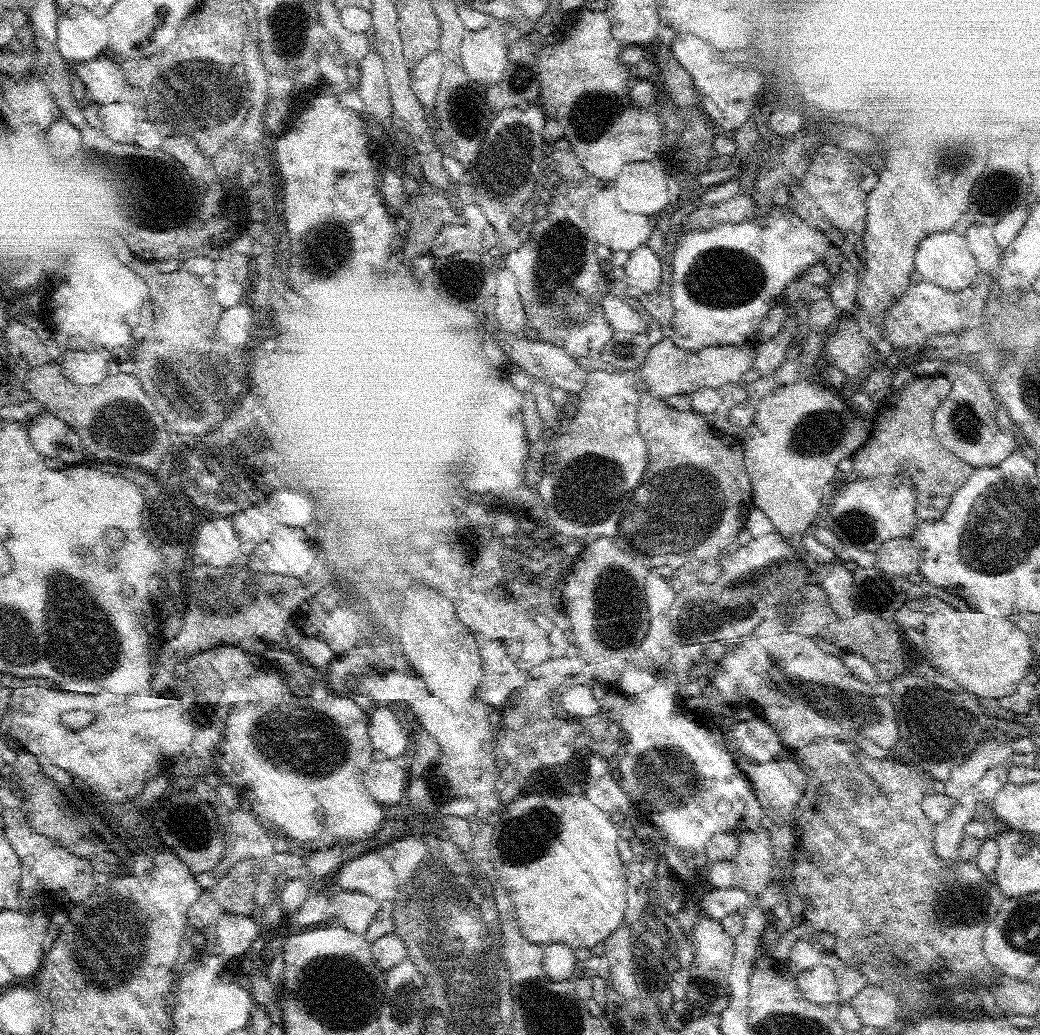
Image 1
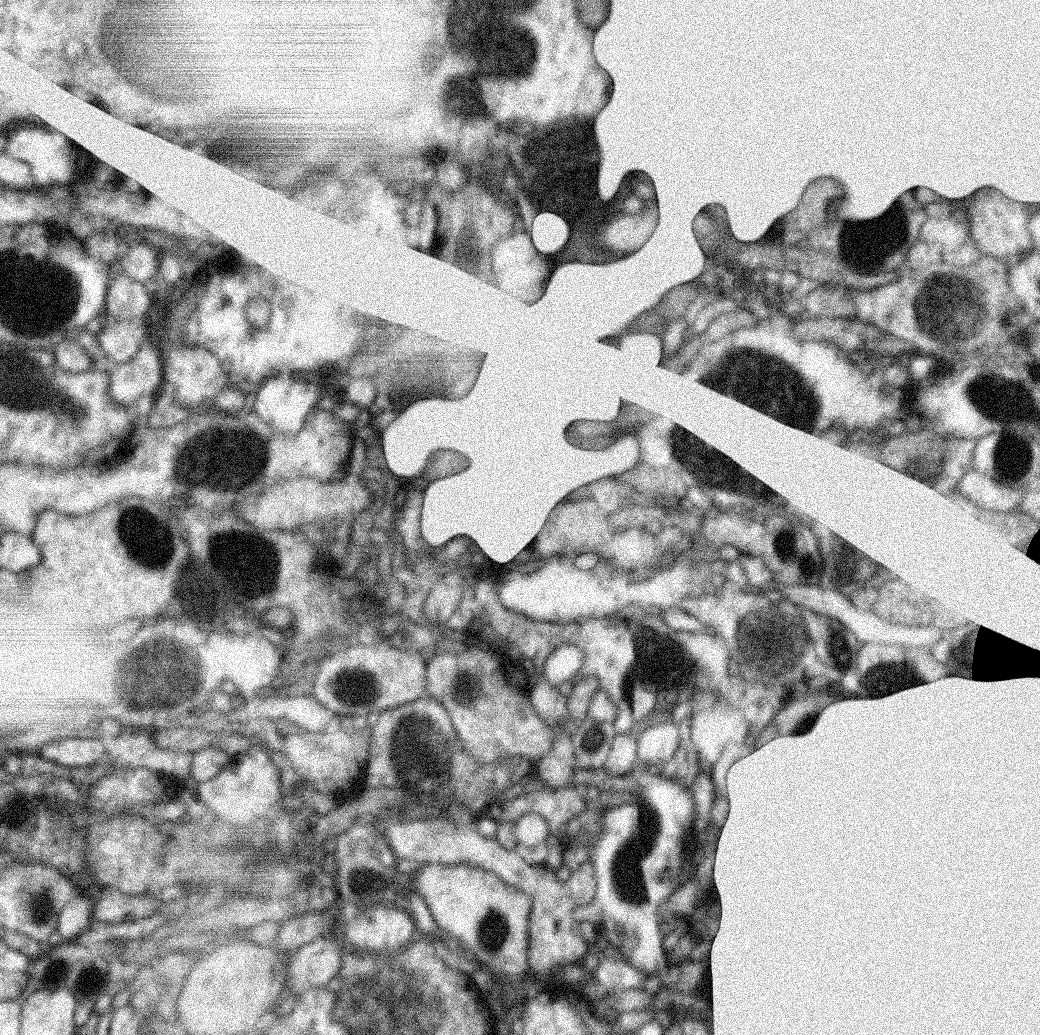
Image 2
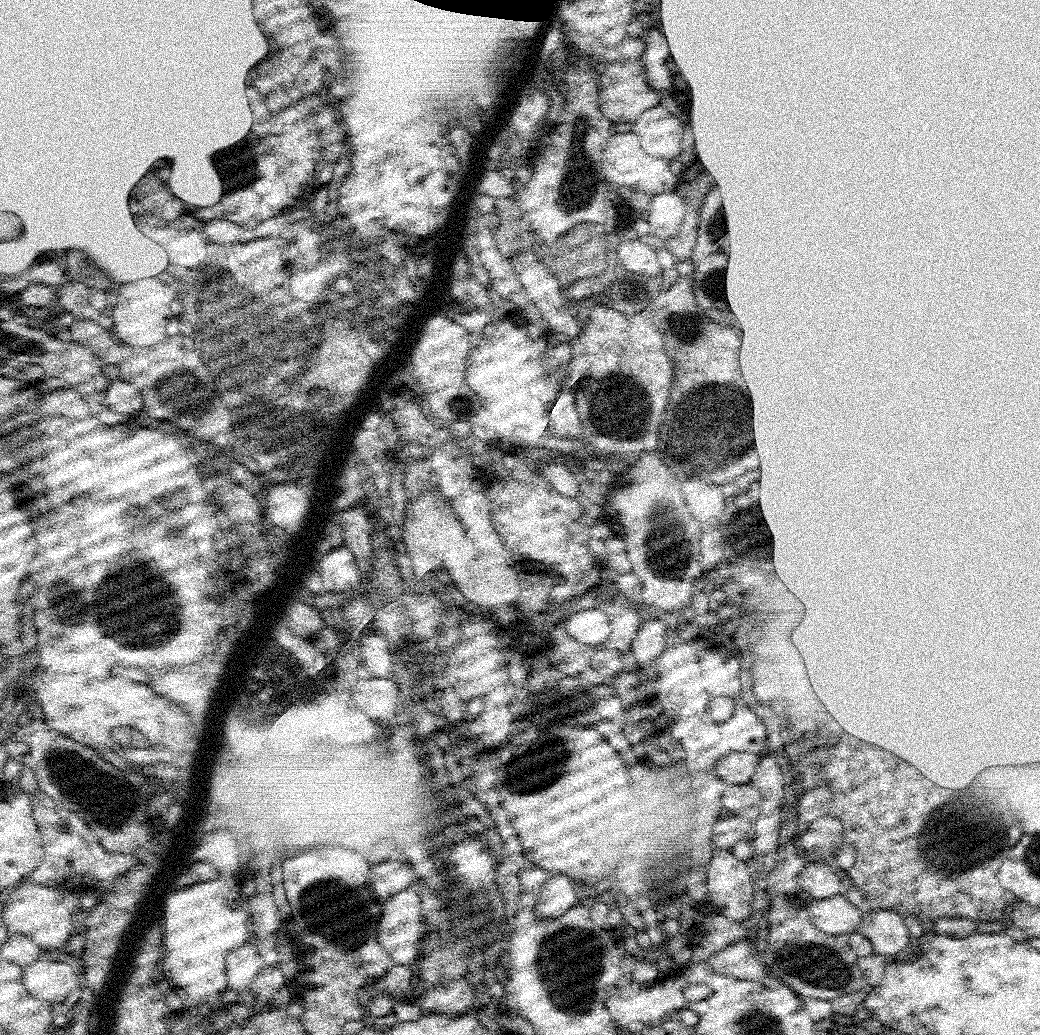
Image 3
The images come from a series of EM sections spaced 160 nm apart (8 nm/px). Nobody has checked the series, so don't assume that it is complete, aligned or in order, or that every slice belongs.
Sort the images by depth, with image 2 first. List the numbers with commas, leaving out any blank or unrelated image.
2, 1, 3

